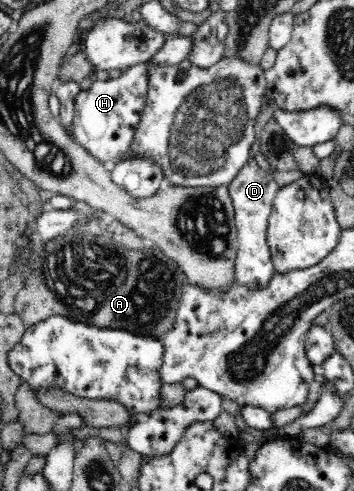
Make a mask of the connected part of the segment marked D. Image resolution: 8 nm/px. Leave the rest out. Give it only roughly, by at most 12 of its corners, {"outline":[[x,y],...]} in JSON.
{"outline":[[253,156],[228,185],[238,246],[233,279],[265,289],[265,237],[280,186]]}

